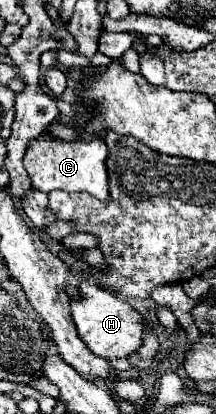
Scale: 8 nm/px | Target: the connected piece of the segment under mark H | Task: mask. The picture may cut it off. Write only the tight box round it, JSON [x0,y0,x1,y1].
[70,282,142,358]

